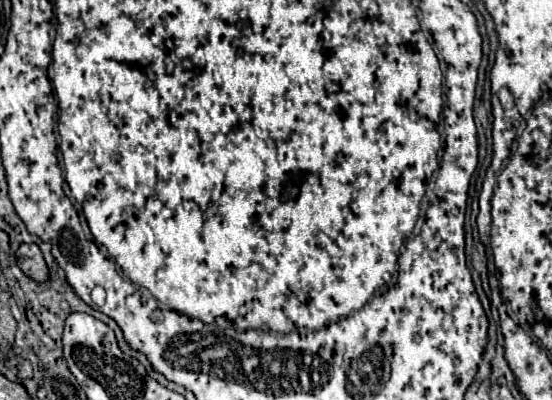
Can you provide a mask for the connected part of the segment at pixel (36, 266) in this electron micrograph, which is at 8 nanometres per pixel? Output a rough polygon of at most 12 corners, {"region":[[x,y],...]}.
{"region":[[22,243],[16,263],[34,281],[48,279],[38,245]]}

